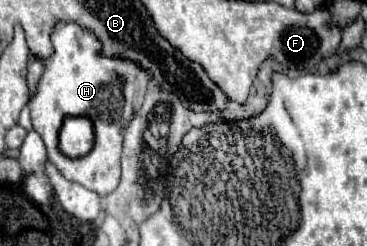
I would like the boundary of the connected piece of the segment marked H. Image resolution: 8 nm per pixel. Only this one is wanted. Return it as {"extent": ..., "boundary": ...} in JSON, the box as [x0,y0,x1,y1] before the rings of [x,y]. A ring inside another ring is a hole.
{"extent":[29,22,153,196],"boundary":[[[57,22],[51,32],[53,54],[43,62],[43,74],[35,94],[29,98],[29,110],[33,128],[45,142],[47,158],[59,168],[59,172],[73,182],[105,196],[113,192],[121,178],[121,142],[123,130],[141,108],[145,92],[153,76],[141,64],[129,58],[109,58],[101,50],[101,40],[77,22]],[[67,116],[87,116],[95,128],[95,148],[81,158],[61,156],[57,136]]]}

